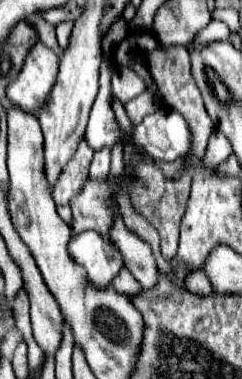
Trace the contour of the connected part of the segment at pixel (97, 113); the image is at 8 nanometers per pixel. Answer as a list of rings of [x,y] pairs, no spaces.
[[[104,59],[100,65],[100,91],[98,97],[92,105],[90,111],[90,119],[86,125],[86,133],[84,139],[86,143],[98,151],[102,147],[112,147],[116,141],[124,141],[122,131],[114,119],[114,111],[108,103],[110,97],[110,77],[112,77],[112,63],[110,59]]]

